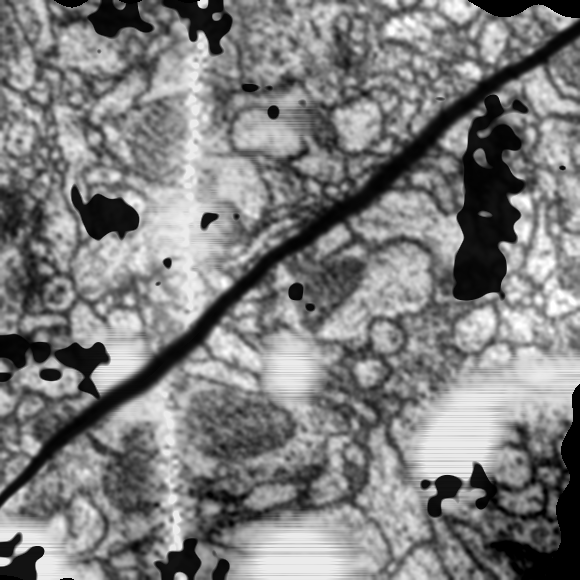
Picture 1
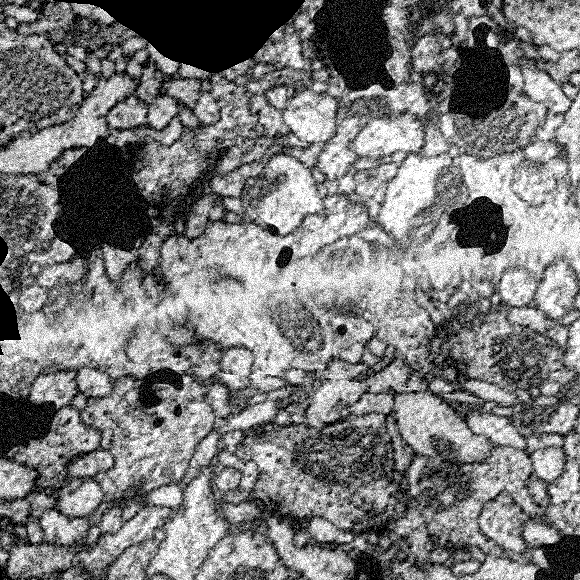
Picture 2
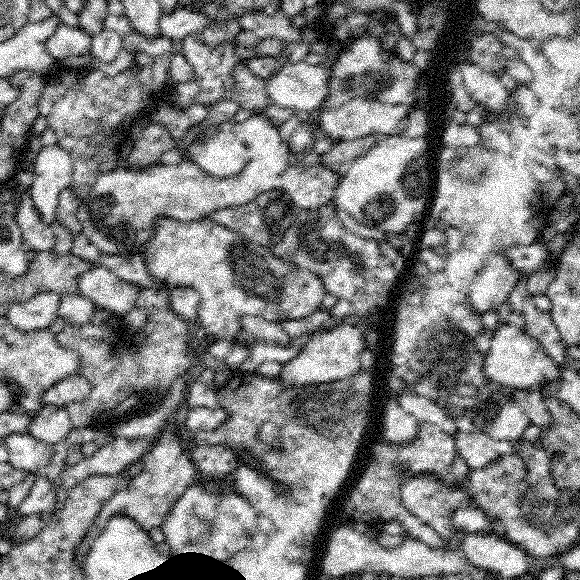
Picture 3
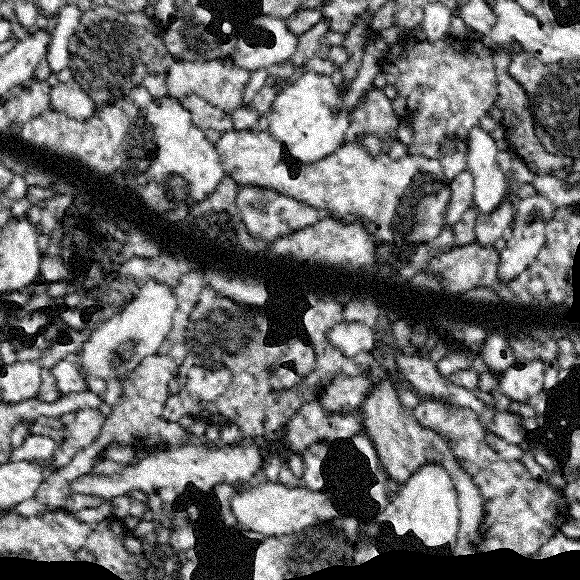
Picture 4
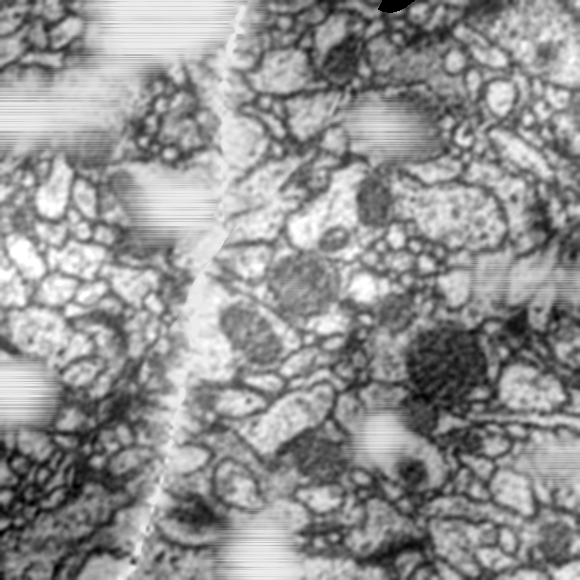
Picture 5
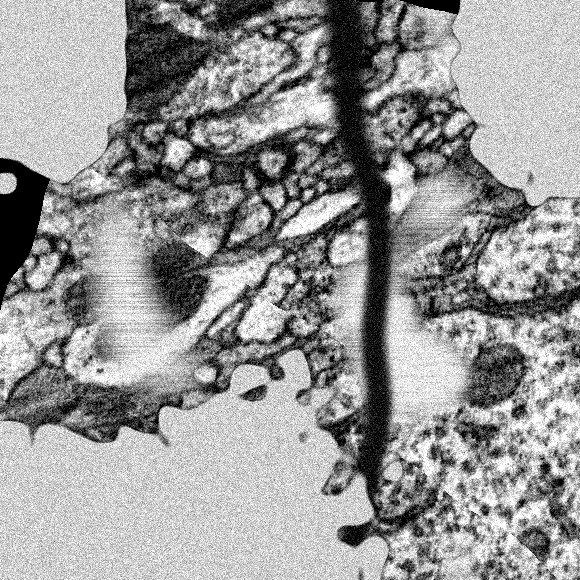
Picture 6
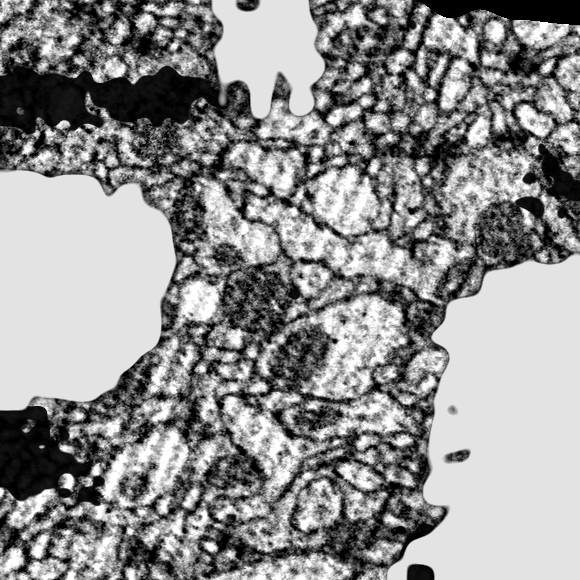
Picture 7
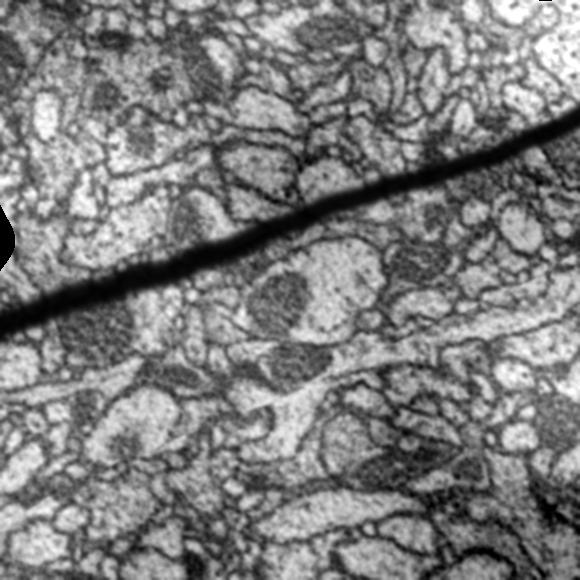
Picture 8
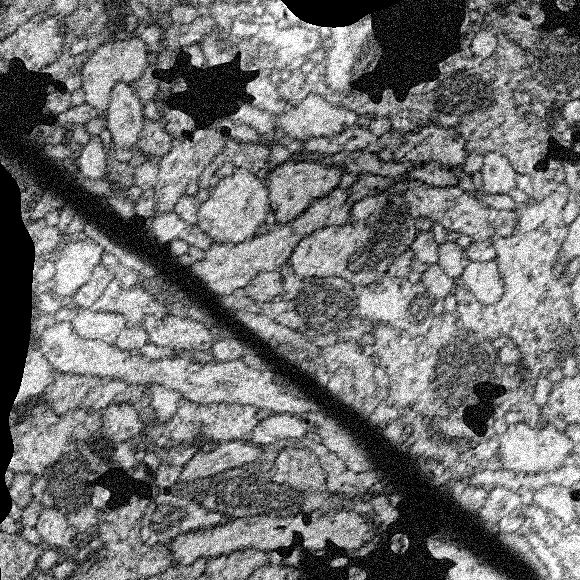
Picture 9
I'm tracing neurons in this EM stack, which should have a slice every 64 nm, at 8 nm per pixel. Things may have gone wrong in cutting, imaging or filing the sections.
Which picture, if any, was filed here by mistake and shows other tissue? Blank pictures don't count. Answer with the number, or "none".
6

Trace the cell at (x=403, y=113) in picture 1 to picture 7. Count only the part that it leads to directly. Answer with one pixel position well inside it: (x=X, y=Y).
(x=350, y=140)

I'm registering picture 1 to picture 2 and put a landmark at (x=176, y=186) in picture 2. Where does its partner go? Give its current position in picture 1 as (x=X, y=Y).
(x=455, y=152)

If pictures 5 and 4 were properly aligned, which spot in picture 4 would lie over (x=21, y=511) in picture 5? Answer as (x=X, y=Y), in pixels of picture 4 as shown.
(x=535, y=457)

